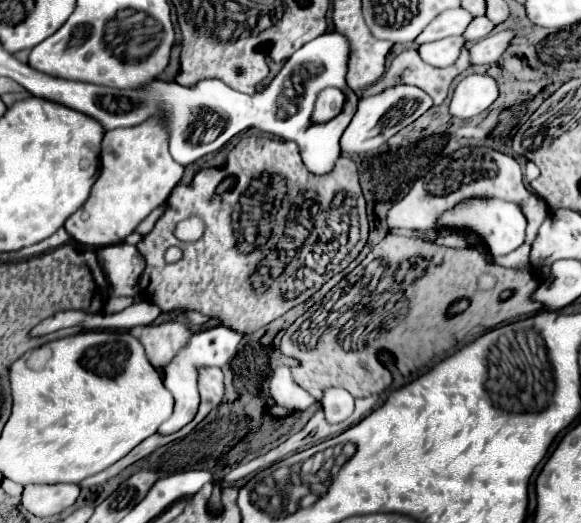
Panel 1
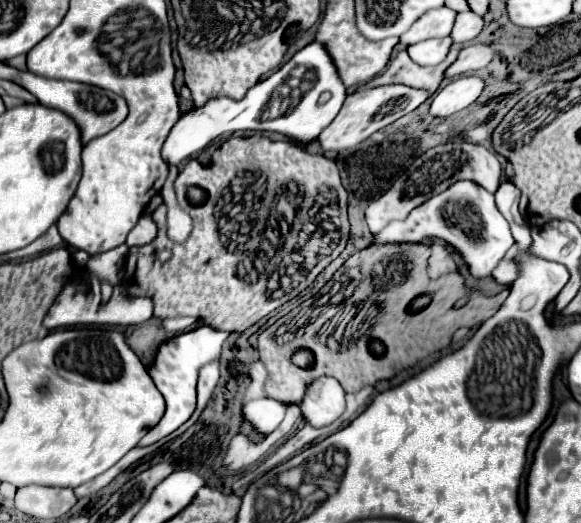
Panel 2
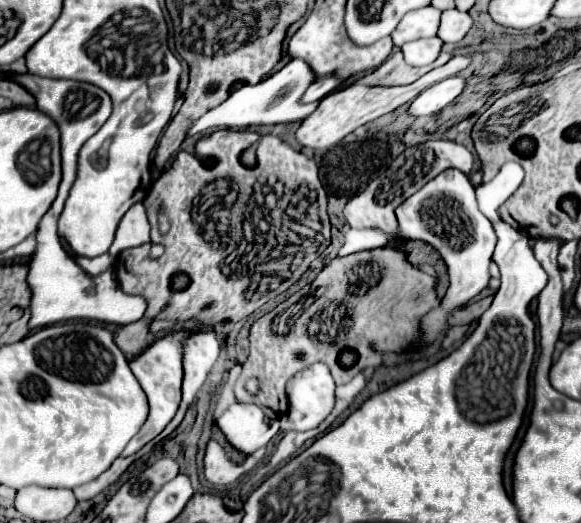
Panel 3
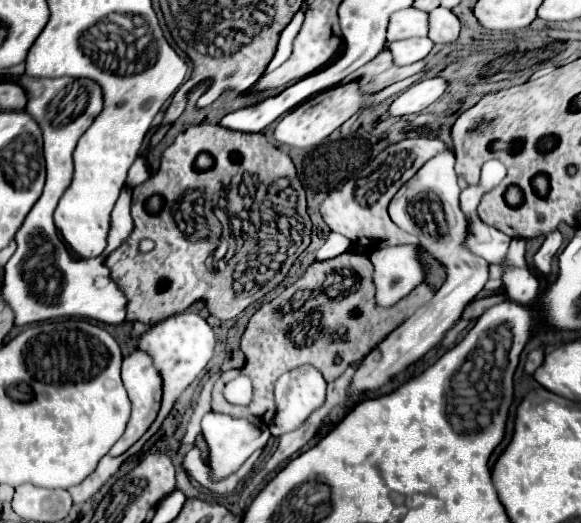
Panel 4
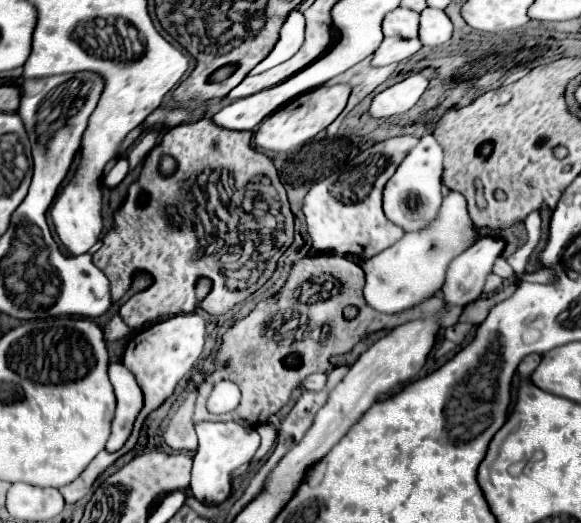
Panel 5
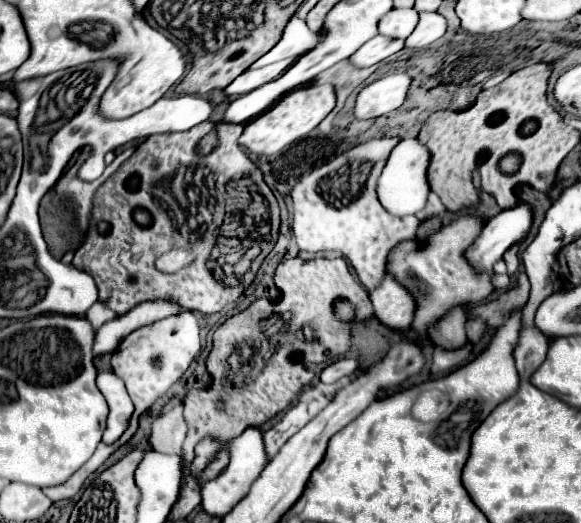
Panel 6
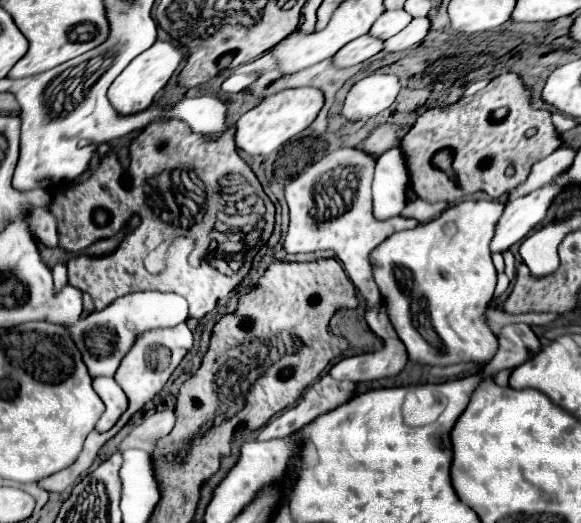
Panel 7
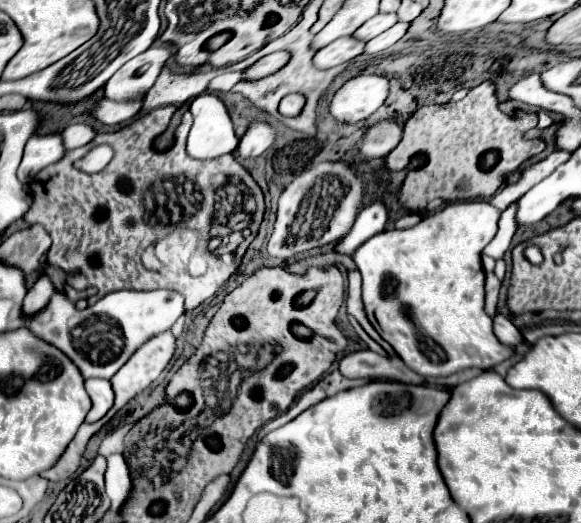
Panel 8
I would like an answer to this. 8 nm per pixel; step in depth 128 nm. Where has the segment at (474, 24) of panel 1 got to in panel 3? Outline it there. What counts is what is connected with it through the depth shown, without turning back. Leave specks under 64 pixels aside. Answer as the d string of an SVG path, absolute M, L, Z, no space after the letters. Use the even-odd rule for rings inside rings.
M444 10L442 12L442 22L440 22L440 30L438 36L444 42L460 42L470 28L474 26L474 20L468 12L458 12L458 10Z

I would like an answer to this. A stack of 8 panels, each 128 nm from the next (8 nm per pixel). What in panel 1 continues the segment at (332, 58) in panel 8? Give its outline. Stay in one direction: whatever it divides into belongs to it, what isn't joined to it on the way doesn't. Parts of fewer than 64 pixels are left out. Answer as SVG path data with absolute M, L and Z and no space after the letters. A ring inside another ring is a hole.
M454 36L454 38L442 38L438 42L430 42L430 44L422 44L420 46L420 56L426 64L432 64L432 66L438 66L438 68L446 68L446 66L452 66L462 48L464 48L466 40L464 36Z

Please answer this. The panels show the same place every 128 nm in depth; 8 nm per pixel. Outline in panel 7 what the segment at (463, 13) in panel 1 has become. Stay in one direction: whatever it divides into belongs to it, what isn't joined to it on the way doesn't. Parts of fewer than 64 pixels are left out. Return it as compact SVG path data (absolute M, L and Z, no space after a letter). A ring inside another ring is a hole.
M386 10L376 24L372 26L370 34L378 36L380 40L388 40L394 34L398 34L400 30L404 30L408 24L412 22L412 16L406 10Z

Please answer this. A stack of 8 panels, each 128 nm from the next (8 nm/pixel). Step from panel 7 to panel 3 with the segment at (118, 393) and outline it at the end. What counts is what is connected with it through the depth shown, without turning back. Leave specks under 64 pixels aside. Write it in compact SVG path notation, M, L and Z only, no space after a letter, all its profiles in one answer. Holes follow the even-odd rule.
M180 330L174 336L156 340L146 352L142 352L136 360L130 362L130 368L134 372L134 376L138 378L140 386L144 388L148 400L150 400L150 416L146 420L146 424L142 426L142 430L130 440L130 444L124 448L122 456L130 456L136 454L144 444L148 444L150 440L154 440L176 416L178 412L178 404L182 402L182 380L184 380L184 344L188 338L192 338L198 330Z

